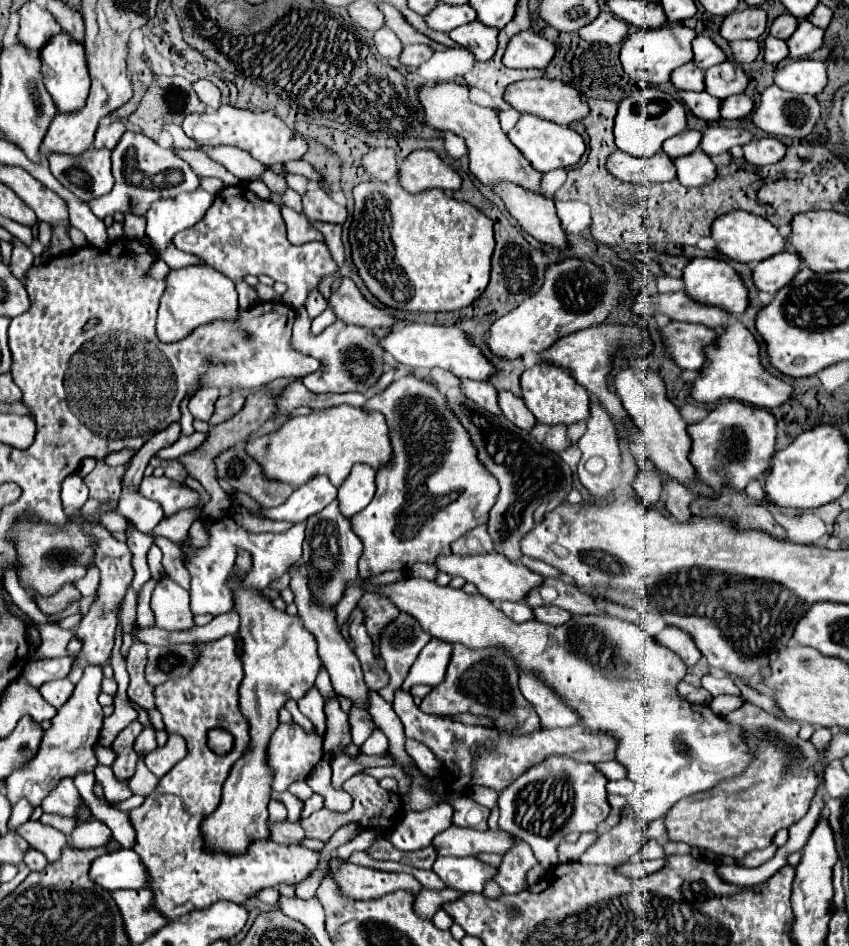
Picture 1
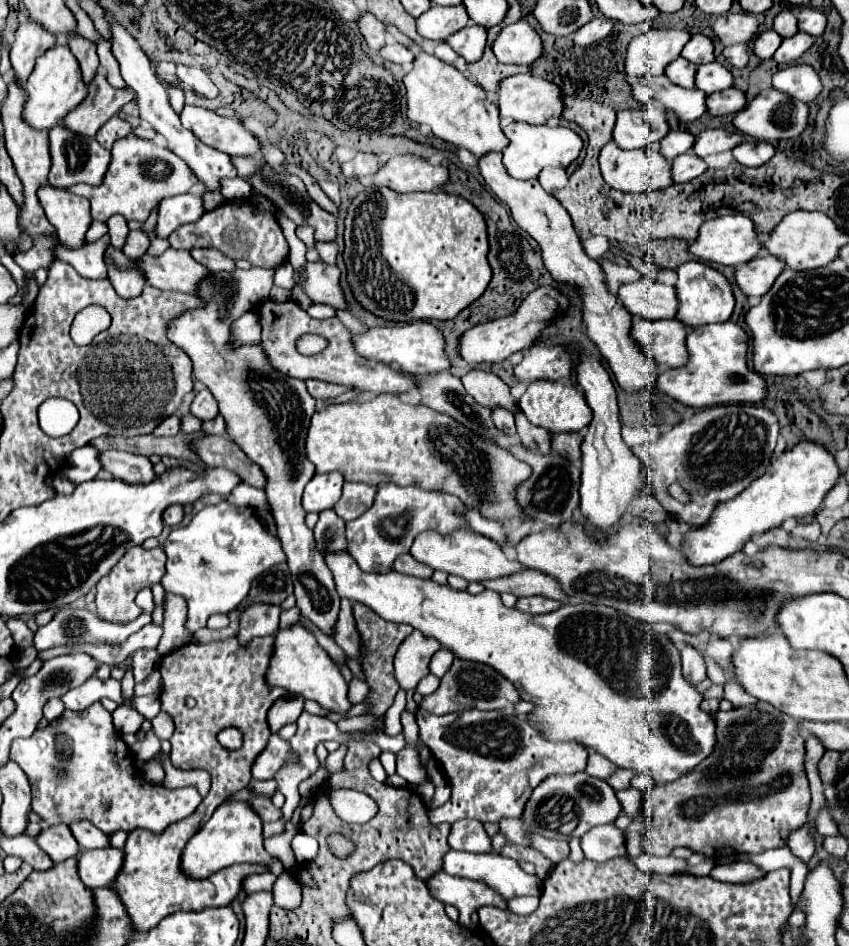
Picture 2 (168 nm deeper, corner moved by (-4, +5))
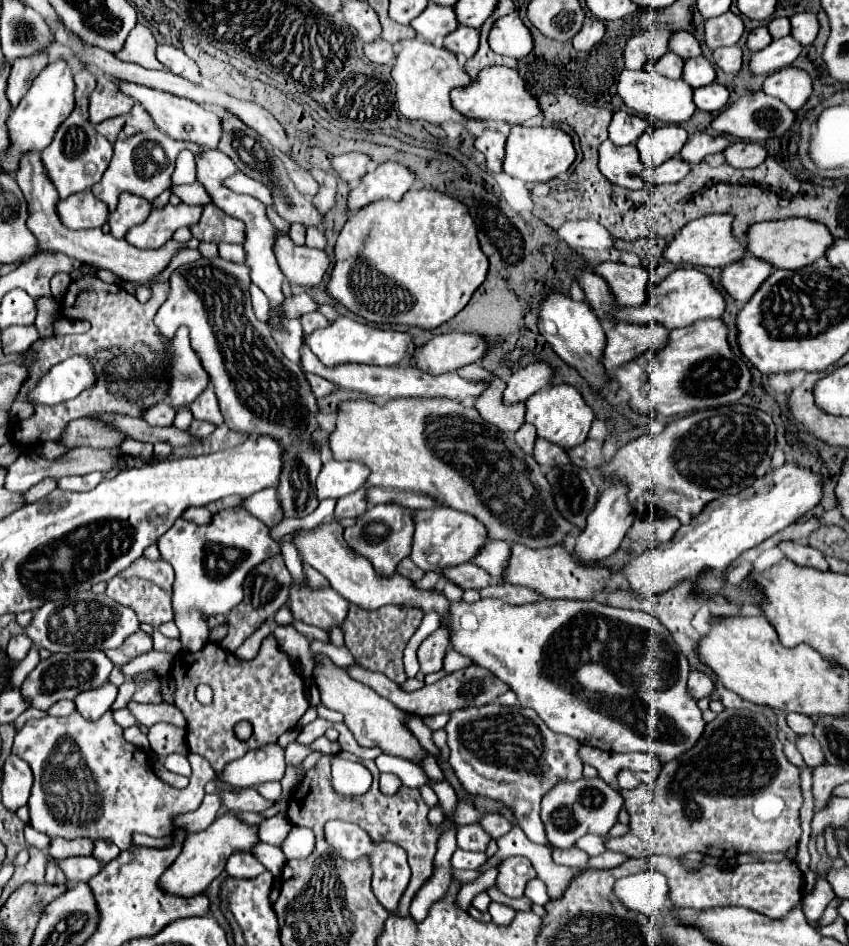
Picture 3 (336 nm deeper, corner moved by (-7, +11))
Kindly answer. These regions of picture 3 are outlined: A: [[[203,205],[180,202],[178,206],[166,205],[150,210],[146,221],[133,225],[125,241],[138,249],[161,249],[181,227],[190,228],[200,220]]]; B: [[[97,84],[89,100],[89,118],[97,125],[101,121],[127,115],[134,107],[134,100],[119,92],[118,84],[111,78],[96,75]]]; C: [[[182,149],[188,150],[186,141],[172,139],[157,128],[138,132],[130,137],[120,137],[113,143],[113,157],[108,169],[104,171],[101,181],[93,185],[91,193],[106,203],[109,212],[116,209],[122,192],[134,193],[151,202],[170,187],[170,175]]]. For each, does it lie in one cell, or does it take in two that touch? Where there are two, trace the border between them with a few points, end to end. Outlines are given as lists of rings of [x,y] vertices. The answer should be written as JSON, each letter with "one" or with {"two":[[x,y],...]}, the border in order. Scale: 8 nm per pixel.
{"A":"one","B":"one","C":"one"}

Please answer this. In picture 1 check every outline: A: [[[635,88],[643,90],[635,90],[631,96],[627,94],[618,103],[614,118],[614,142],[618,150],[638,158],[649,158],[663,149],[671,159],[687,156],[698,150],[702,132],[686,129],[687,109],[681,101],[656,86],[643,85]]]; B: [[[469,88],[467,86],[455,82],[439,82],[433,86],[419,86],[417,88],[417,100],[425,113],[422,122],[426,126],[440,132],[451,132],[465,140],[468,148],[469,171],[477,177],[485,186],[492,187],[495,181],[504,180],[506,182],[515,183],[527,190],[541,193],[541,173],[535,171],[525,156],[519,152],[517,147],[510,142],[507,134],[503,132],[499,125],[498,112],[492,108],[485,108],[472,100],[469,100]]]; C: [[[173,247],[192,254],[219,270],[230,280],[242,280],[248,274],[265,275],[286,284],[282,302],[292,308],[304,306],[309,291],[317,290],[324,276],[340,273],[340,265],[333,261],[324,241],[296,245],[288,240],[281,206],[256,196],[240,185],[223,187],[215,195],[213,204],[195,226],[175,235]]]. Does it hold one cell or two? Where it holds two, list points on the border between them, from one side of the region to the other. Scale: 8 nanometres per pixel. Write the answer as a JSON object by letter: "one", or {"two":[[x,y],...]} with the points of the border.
{"A":{"two":[[685,128],[677,135],[672,135],[661,146],[662,148]]},"B":"one","C":"one"}

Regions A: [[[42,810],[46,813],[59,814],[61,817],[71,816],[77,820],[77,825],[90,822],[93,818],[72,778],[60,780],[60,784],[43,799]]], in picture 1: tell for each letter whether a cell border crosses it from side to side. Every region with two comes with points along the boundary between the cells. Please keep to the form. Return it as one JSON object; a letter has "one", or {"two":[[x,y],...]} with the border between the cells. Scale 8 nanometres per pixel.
{"A":"one"}

